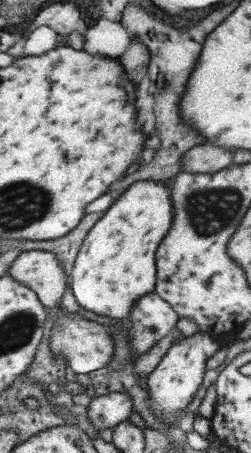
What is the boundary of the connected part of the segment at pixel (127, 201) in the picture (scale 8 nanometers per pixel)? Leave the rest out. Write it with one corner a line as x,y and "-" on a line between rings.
141,180
131,184
87,231
70,272
70,289
79,308
97,316
123,320
131,314
137,300
154,290
156,281
155,251
172,225
170,186
165,181

